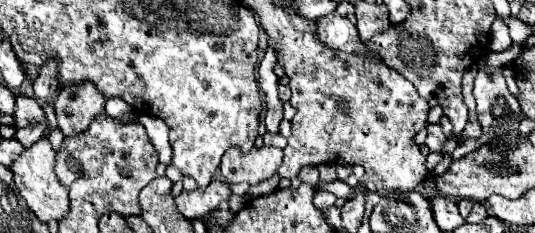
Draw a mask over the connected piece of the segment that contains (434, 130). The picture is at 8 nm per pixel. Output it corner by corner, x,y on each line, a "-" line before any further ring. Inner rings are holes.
428,124
428,138
426,138
426,146
430,148
430,152
440,152
442,150
442,146
446,144
446,136
444,136
444,132
442,132
442,128
440,128
440,124

